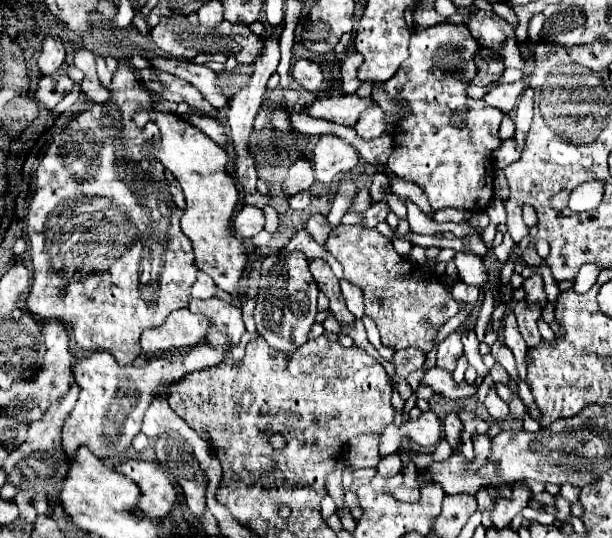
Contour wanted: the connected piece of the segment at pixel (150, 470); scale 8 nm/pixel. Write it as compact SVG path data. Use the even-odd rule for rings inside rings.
M131 459L122 464L122 472L140 486L142 498L138 508L146 512L146 516L160 520L170 514L178 500L178 490L156 464Z

